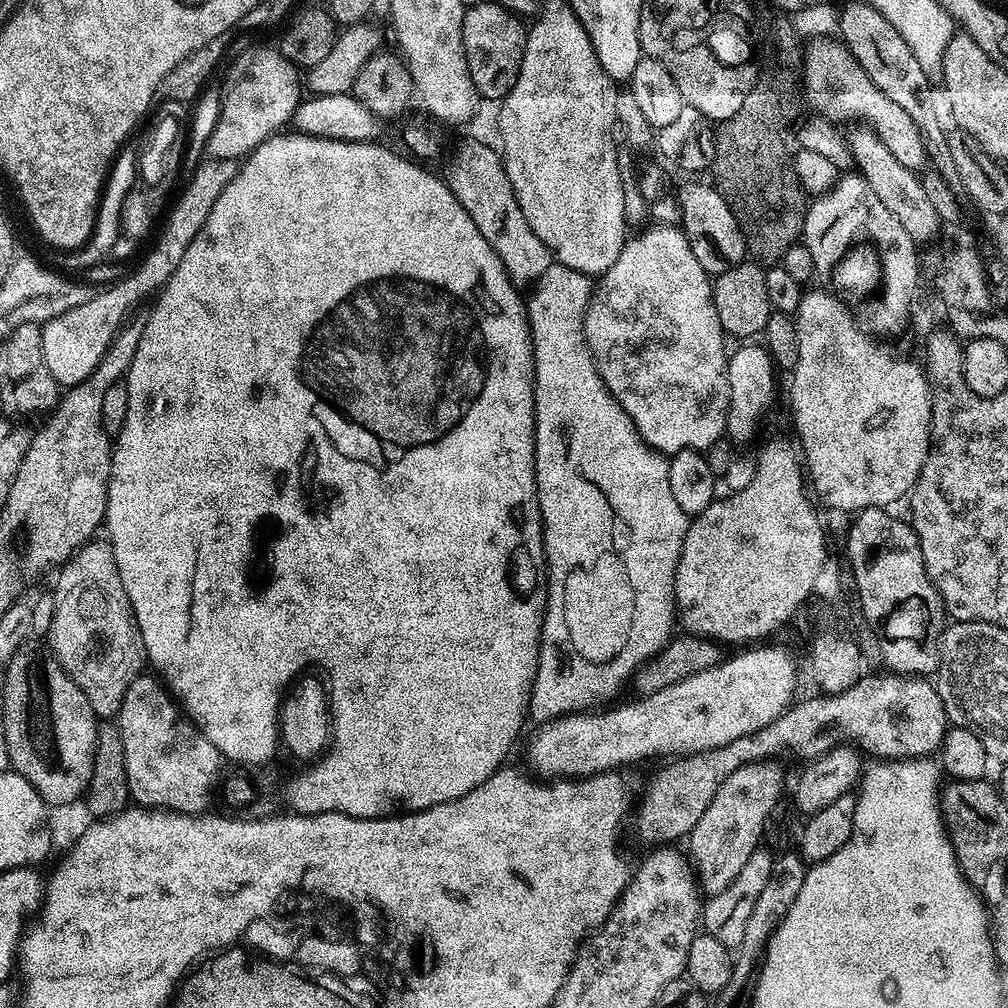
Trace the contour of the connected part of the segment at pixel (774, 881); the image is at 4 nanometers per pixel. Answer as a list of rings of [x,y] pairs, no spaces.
[[[783,853],[773,861],[770,881],[766,882],[765,889],[761,891],[761,895],[754,902],[753,913],[750,914],[749,921],[745,925],[745,933],[742,934],[738,948],[735,949],[731,981],[722,993],[723,999],[734,999],[747,983],[748,985],[751,983],[756,969],[763,961],[769,938],[780,923],[780,917],[788,913],[790,906],[793,905],[794,898],[798,896],[802,882],[805,881],[806,872],[805,861],[797,853]]]

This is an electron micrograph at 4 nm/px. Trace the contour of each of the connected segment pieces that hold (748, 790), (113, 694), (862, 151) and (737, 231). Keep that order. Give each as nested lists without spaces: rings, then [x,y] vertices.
[[[757,760],[755,764],[747,764],[722,786],[718,786],[718,794],[714,794],[714,802],[706,806],[706,814],[698,818],[698,826],[690,834],[692,840],[691,859],[698,884],[708,896],[717,896],[735,876],[742,871],[742,866],[761,847],[764,840],[764,824],[770,818],[770,810],[781,803],[780,791],[784,788],[784,772],[772,760]]]
[[[93,539],[79,548],[59,572],[53,622],[46,637],[47,651],[56,657],[78,690],[86,694],[86,702],[90,702],[96,717],[111,721],[119,717],[130,682],[145,671],[142,630],[138,630],[130,598],[126,598],[126,586],[122,586],[122,574],[118,574],[111,544]]]
[[[860,131],[864,132],[853,135],[850,140],[853,159],[860,167],[859,175],[890,210],[890,214],[894,214],[898,222],[902,222],[902,227],[912,240],[923,242],[934,239],[940,228],[942,229],[942,221],[938,210],[934,210],[933,204],[930,203],[930,198],[926,198],[923,179],[913,169],[902,166],[902,162],[894,158],[894,154],[890,153],[886,144],[882,143],[873,131]]]
[[[688,184],[678,193],[683,218],[682,231],[694,250],[694,258],[710,274],[719,274],[734,264],[743,264],[746,260],[746,241],[740,224],[734,218],[730,206],[715,187],[704,184]]]

